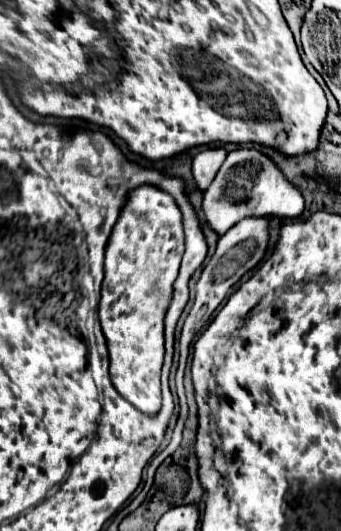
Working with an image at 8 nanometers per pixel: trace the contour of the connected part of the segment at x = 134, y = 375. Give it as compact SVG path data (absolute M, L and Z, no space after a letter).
M142 184L130 190L104 252L104 280L100 290L98 320L108 340L112 384L126 402L130 402L136 410L140 410L146 416L154 416L162 408L160 374L164 364L164 316L166 308L172 302L174 280L178 276L182 254L184 254L182 212L178 210L174 198L168 192L158 190L158 186L150 184Z

